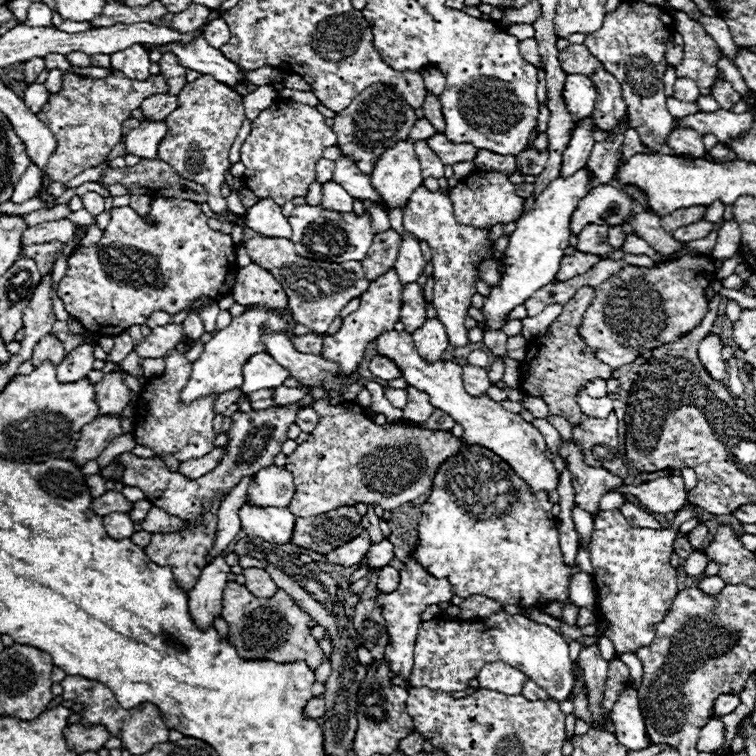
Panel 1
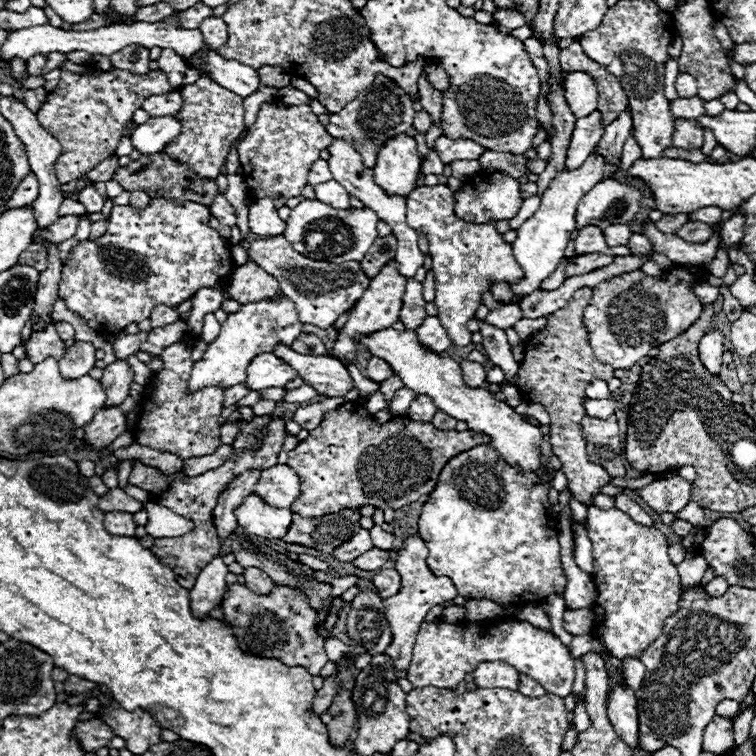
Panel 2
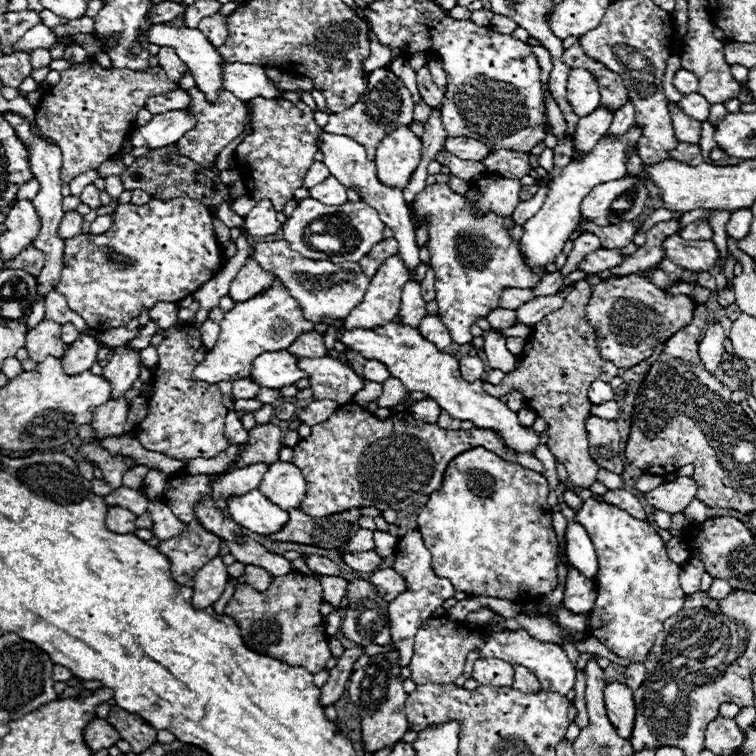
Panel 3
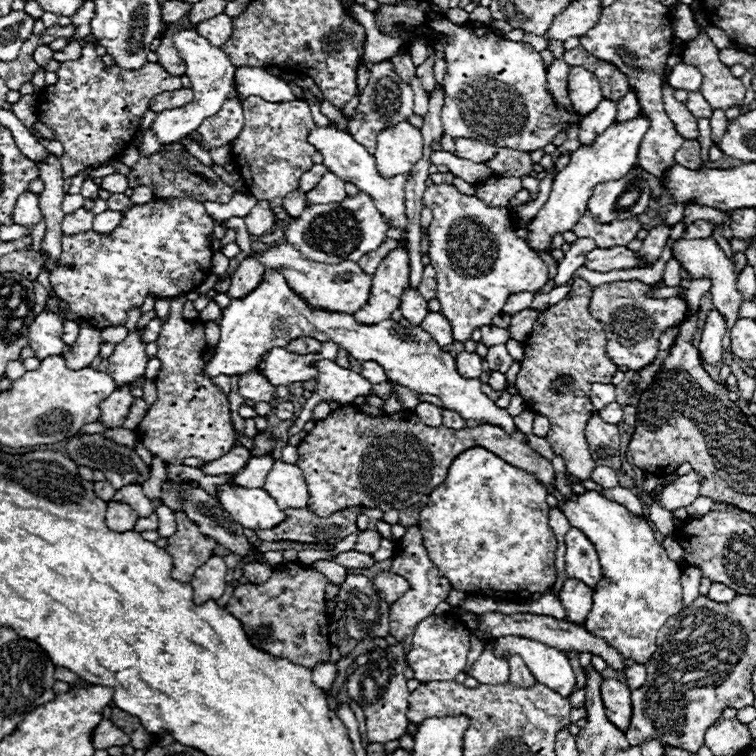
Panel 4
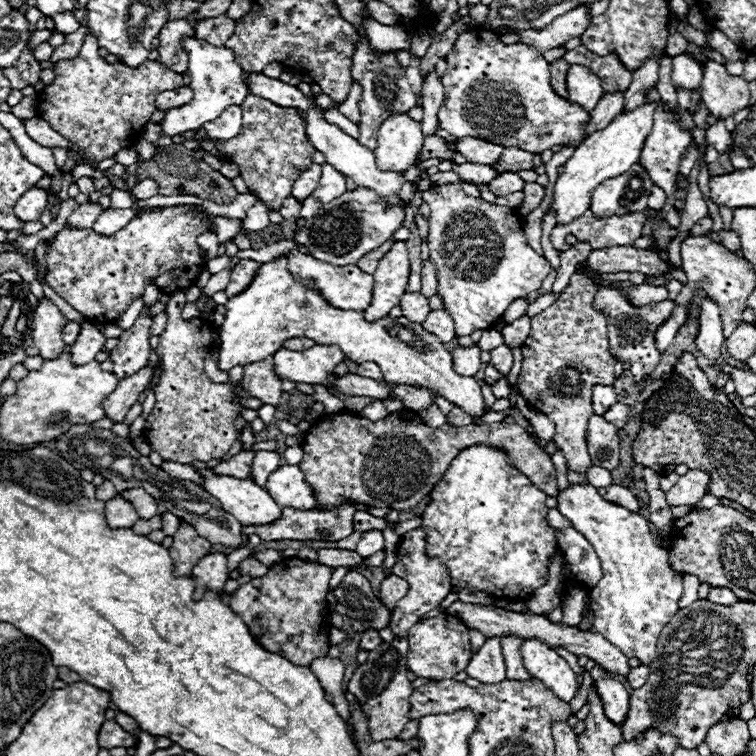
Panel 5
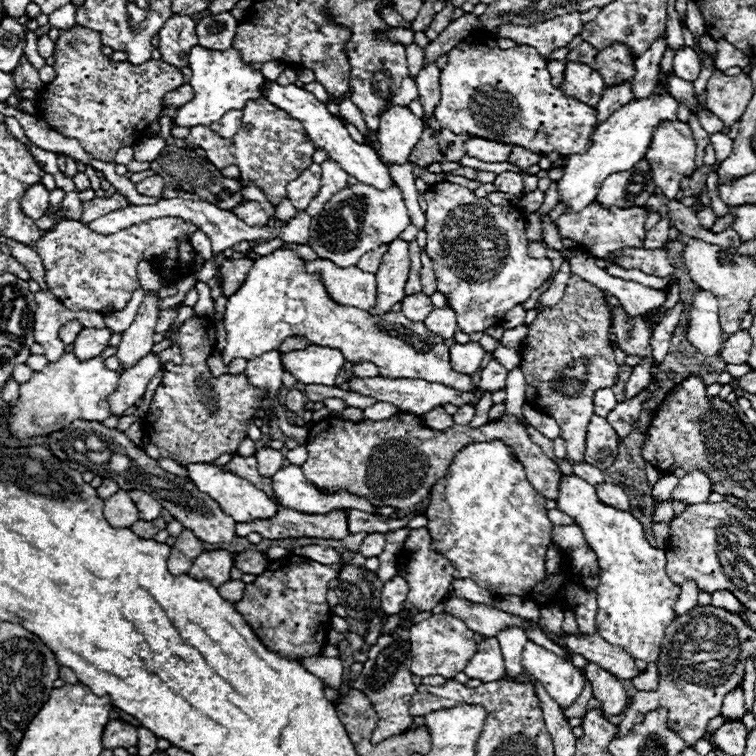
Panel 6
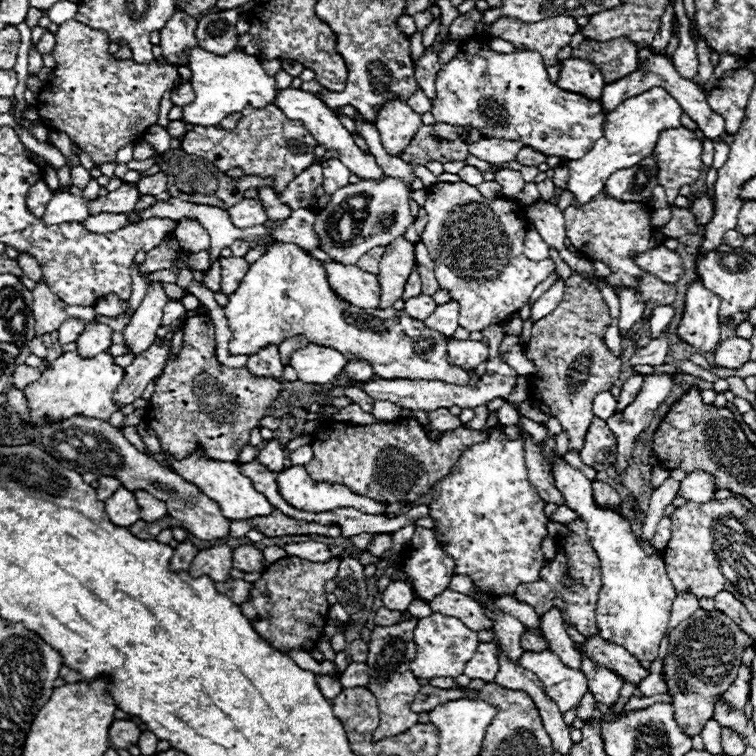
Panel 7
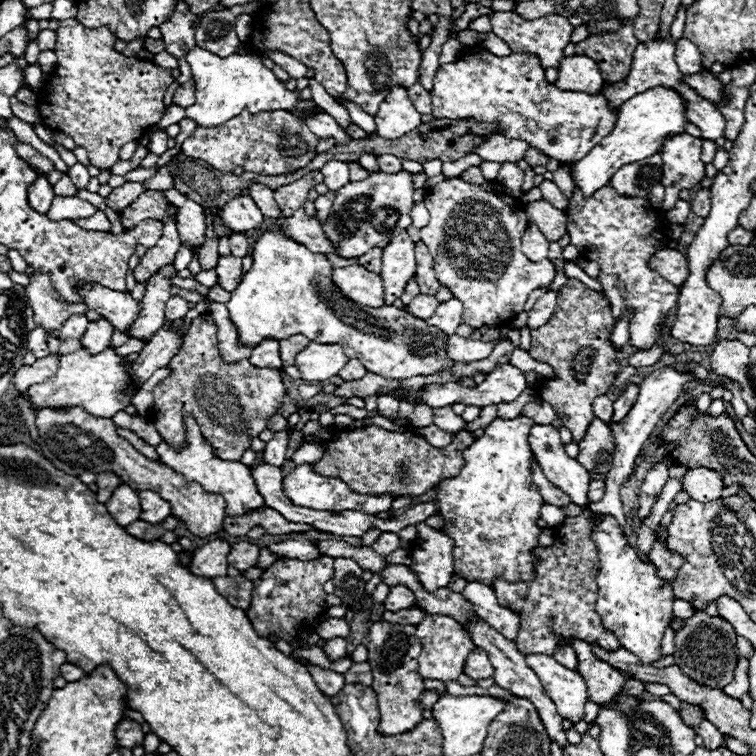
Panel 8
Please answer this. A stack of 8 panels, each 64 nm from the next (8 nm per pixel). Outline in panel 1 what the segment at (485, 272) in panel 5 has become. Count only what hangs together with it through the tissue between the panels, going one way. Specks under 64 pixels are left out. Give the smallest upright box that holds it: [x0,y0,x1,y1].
[404,186,494,346]

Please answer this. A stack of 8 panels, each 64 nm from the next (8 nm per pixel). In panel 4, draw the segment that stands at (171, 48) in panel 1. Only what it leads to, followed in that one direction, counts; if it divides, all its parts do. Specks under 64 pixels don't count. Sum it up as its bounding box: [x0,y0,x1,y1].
[236,66,296,102]

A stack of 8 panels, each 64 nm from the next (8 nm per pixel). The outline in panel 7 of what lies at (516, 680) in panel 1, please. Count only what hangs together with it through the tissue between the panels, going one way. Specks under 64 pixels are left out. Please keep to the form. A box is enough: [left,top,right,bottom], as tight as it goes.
[464,644,498,682]

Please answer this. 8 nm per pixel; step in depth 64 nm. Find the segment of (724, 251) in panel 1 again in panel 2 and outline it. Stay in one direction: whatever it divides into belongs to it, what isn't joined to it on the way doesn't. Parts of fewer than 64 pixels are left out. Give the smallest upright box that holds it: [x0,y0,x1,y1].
[720,212,744,248]

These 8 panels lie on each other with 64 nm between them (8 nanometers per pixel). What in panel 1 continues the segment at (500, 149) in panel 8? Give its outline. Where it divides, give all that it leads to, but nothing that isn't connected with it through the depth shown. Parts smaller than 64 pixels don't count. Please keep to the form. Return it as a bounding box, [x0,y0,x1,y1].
[426,134,478,164]

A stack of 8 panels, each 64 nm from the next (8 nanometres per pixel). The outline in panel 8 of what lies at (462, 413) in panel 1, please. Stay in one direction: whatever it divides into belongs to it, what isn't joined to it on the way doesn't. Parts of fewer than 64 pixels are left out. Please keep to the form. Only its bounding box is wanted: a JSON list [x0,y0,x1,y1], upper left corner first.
[226,226,452,378]

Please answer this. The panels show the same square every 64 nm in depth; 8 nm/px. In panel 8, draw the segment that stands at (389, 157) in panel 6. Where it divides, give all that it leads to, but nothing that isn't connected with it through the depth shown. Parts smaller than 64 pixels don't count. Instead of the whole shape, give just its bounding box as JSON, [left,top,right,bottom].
[374,86,420,140]

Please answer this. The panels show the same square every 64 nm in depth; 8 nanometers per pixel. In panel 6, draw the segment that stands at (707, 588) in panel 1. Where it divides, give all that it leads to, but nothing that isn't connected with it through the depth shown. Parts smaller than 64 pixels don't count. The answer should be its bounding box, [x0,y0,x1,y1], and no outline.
[712,590,748,624]

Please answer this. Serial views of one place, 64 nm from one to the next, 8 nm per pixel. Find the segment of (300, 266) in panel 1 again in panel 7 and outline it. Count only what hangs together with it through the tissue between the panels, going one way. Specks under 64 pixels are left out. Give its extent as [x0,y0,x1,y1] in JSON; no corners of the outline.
[326,262,380,308]

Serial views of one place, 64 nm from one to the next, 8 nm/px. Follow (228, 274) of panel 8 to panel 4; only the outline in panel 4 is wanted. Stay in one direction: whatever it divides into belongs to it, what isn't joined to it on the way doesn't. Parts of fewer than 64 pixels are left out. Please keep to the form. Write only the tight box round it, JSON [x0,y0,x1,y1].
[226,256,264,298]

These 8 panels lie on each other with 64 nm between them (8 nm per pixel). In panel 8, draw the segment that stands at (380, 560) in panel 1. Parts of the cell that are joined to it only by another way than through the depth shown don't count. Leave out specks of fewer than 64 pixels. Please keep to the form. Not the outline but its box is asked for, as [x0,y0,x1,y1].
[268,540,320,560]

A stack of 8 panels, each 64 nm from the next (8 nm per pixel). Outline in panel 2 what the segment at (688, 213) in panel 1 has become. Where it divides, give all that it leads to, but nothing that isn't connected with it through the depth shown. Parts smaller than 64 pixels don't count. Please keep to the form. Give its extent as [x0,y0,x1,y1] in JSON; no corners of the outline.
[656,214,688,234]

